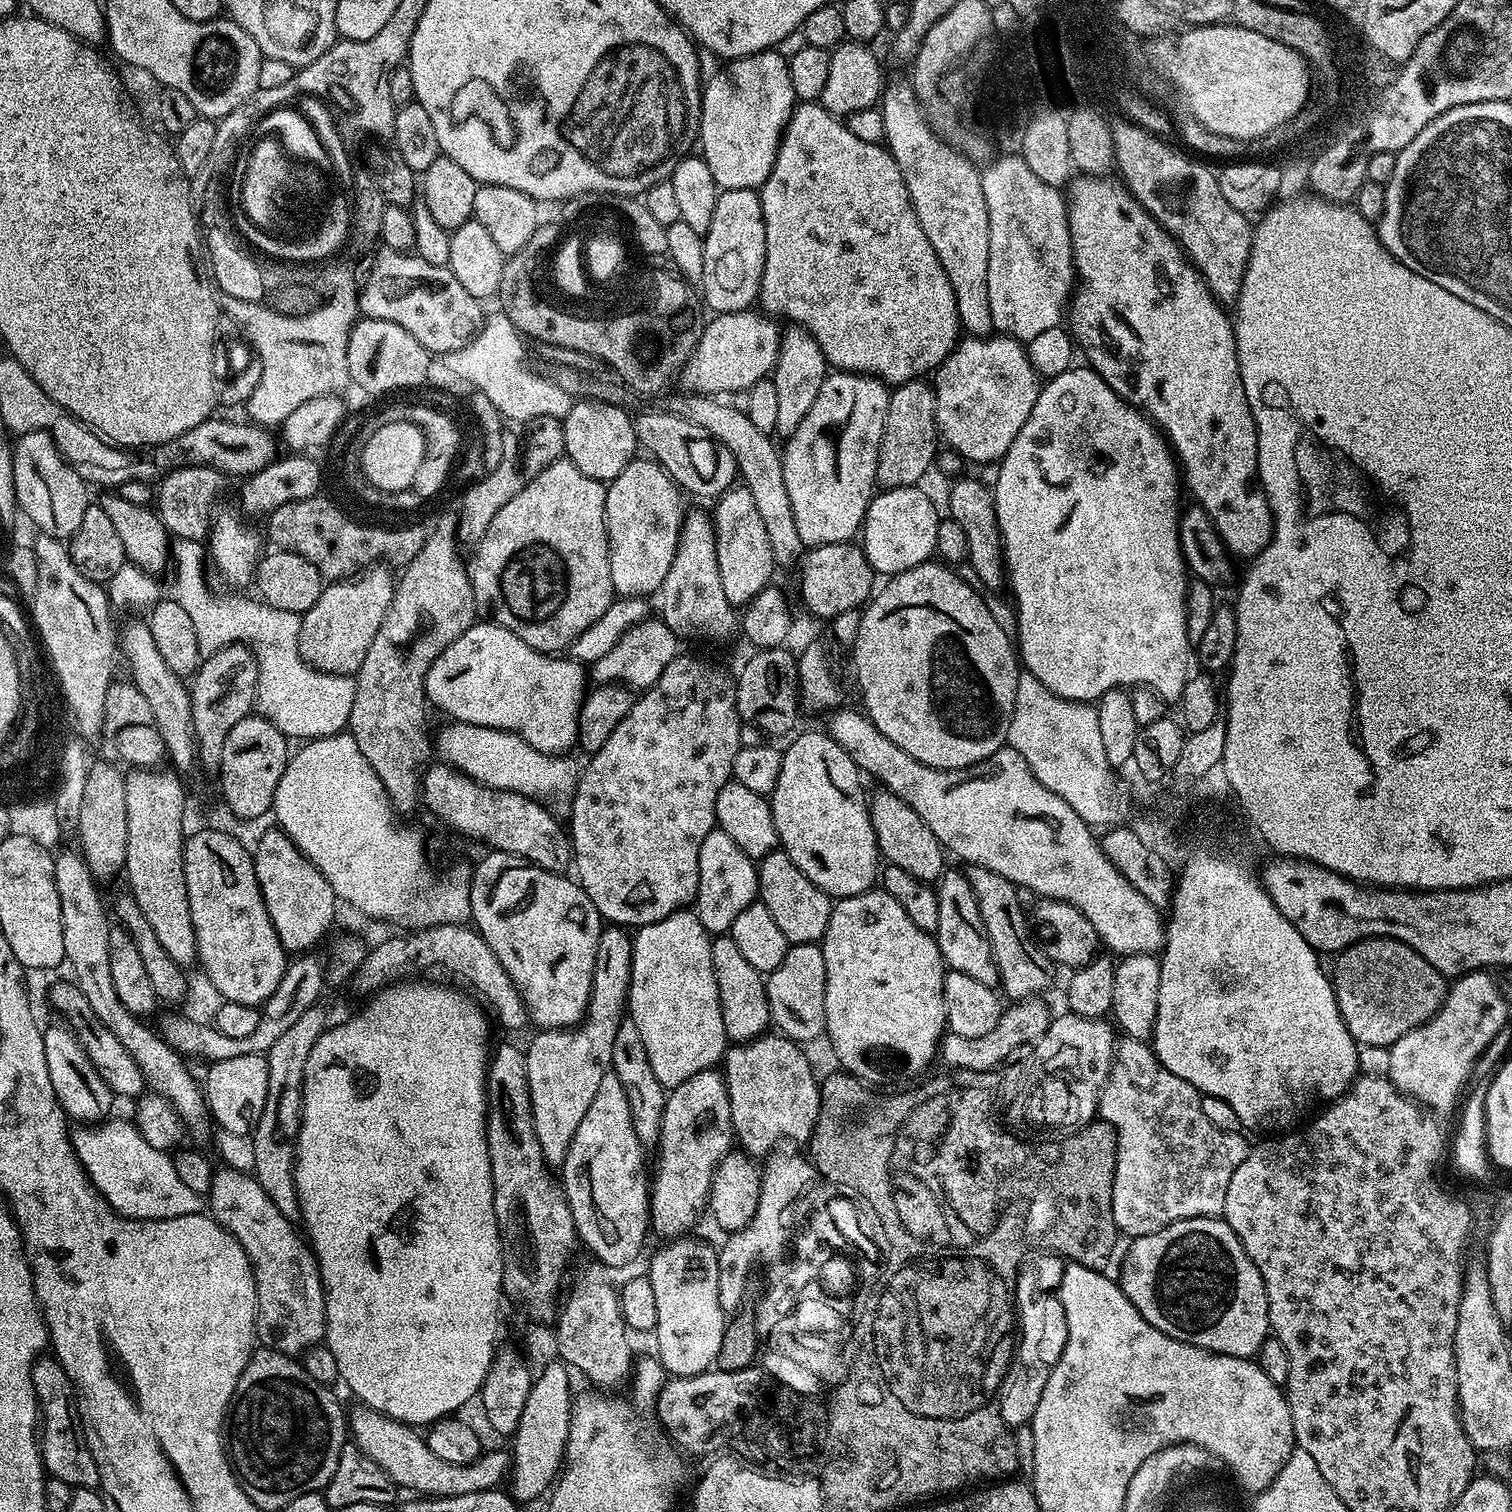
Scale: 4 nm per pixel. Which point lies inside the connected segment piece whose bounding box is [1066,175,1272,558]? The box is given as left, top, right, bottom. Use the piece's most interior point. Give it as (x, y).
(1150, 327)

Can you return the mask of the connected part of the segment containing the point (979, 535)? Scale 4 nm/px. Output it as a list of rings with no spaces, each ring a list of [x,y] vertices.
[[[956,480],[948,492],[947,515],[966,533],[968,559],[966,563],[974,568],[985,589],[996,590],[1006,580],[1004,546],[1000,542],[1000,527],[996,517],[996,498],[991,487],[980,480]]]

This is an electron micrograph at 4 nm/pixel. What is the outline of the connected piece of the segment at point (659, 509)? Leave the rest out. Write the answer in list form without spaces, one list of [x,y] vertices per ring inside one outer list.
[[[634,458],[607,485],[608,493],[604,503],[604,518],[608,522],[608,557],[610,558],[610,582],[613,593],[617,597],[638,596],[648,598],[659,593],[666,574],[670,574],[670,566],[674,562],[674,554],[678,550],[680,528],[684,524],[686,507],[685,493],[670,478],[670,474],[651,458]]]

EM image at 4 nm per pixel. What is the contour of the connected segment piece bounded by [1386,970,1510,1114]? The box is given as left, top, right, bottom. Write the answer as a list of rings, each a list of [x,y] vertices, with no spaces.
[[[1487,971],[1467,972],[1449,987],[1444,1004],[1422,1026],[1404,1032],[1387,1049],[1388,1069],[1386,1075],[1393,1086],[1405,1096],[1421,1106],[1434,1108],[1437,1113],[1446,1114],[1446,1098],[1461,1099],[1462,1090],[1469,1083],[1468,1075],[1476,1064],[1476,1059],[1483,1057],[1488,1051],[1488,1043],[1498,1033],[1505,1031],[1508,1020],[1509,1001],[1504,999],[1501,985],[1491,980]]]

